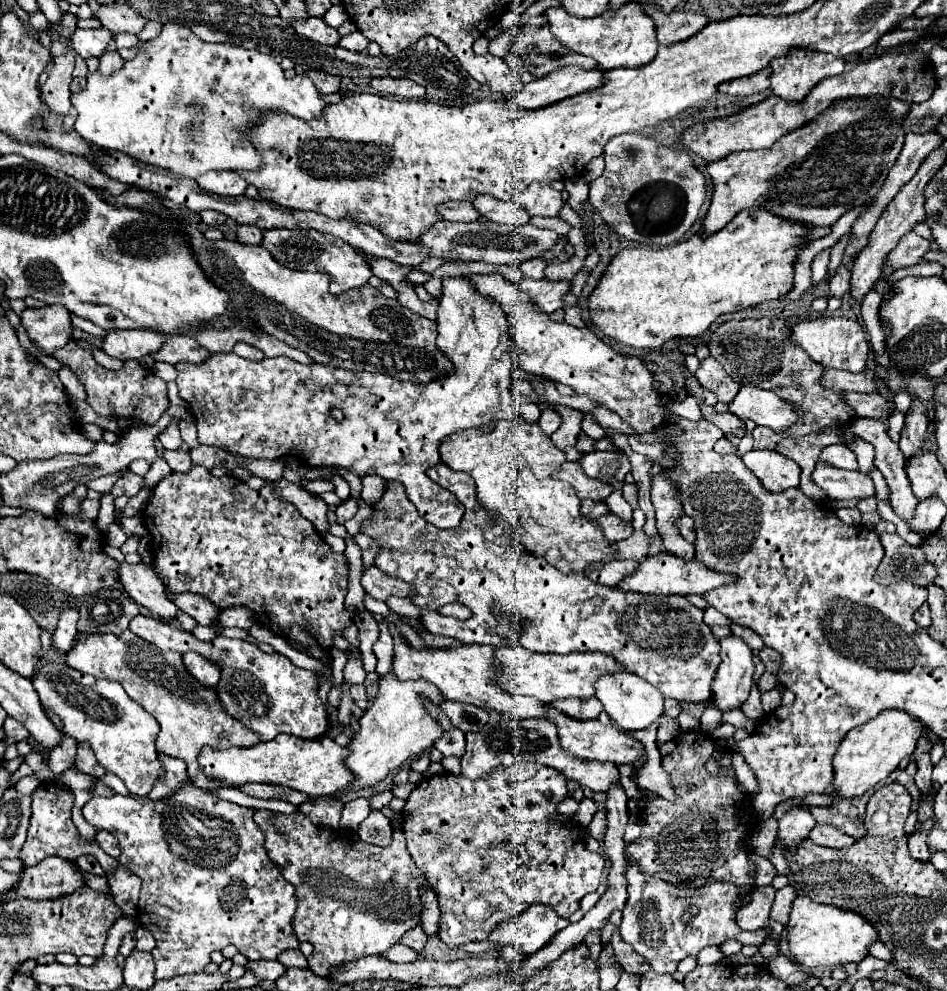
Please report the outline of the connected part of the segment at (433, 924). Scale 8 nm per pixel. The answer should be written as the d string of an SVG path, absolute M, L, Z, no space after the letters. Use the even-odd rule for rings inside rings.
M423 885L423 929L427 935L435 935L439 929L439 907L437 897L427 885Z

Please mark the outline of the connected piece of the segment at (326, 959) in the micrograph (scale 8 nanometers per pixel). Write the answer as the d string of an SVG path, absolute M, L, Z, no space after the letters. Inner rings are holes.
M259 809L253 819L265 835L269 859L295 887L297 913L293 917L293 929L299 941L315 945L309 957L309 969L313 973L329 975L331 967L345 961L363 955L381 955L421 921L417 887L425 877L415 861L411 861L401 831L393 831L389 847L377 847L363 843L355 833L317 829L317 825L299 811L285 815ZM395 903L397 907L389 907ZM389 909L397 909L397 919L383 917Z

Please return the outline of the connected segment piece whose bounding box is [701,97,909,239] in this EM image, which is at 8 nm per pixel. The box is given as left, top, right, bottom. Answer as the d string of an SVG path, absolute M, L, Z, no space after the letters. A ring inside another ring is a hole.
M893 97L887 99L887 103L877 103L877 105L875 105L875 101L871 101L869 105L853 103L853 101L851 103L837 103L833 109L825 109L815 121L809 121L809 125L805 125L803 129L791 131L791 133L779 137L779 141L775 141L775 145L769 147L769 149L761 149L761 151L737 151L737 153L731 153L727 157L715 161L715 163L709 163L707 165L707 171L709 171L709 177L713 179L713 197L711 197L711 207L709 207L703 223L701 223L701 227L703 227L703 233L701 235L707 239L707 235L723 229L739 211L743 211L743 209L757 209L757 207L767 209L769 213L773 213L777 217L795 221L795 223L801 223L801 225L807 225L807 227L833 225L845 211L849 211L849 209L865 203L867 199L871 199L881 189L881 185L883 185L889 169L893 167L893 163L895 163L895 159L897 159L897 155L899 155L899 151L903 147L903 139L905 139L905 133L903 133L903 117L907 113L909 113L909 105L903 103L903 101L899 101L899 99L893 99Z

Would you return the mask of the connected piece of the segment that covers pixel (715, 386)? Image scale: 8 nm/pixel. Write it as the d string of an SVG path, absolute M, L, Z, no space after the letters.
M707 357L701 363L701 369L695 373L695 377L705 389L713 391L721 403L731 403L741 387L713 357Z

